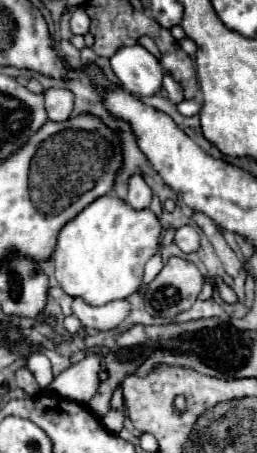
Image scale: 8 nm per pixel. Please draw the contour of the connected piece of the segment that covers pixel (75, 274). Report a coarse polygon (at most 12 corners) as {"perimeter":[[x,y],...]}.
{"perimeter":[[105,195],[61,229],[55,277],[89,305],[127,299],[161,223]]}

